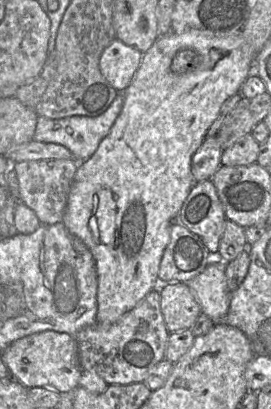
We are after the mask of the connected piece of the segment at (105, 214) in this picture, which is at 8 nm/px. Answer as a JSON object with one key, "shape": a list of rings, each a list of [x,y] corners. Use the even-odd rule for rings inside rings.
{"shape":[[[197,29],[182,34],[170,32],[160,35],[143,53],[132,82],[122,92],[123,108],[110,132],[89,159],[78,162],[62,219],[68,231],[88,247],[95,260],[98,278],[97,324],[110,325],[116,322],[154,290],[155,282],[159,279],[162,255],[170,241],[171,224],[177,219],[196,182],[191,172],[192,156],[206,138],[224,102],[240,93],[241,86],[254,73],[254,68],[254,51],[242,33],[216,37]],[[182,49],[194,50],[197,62],[184,73],[174,73],[171,63]]]}

